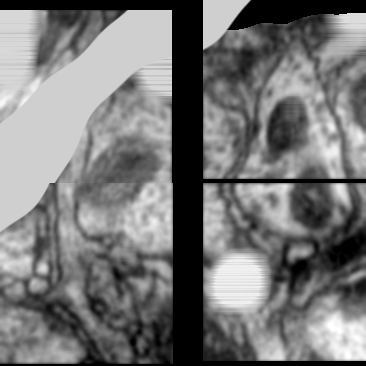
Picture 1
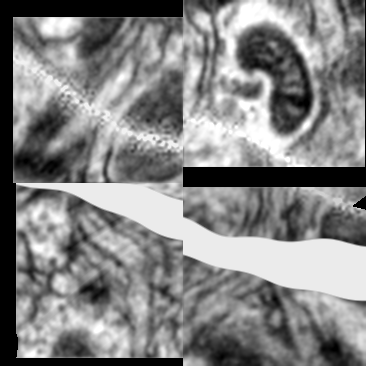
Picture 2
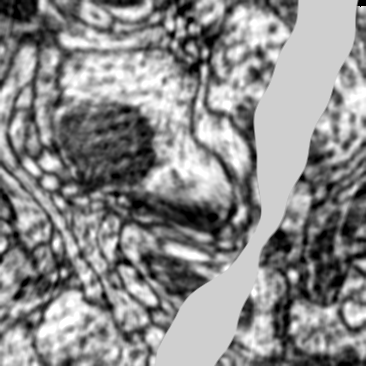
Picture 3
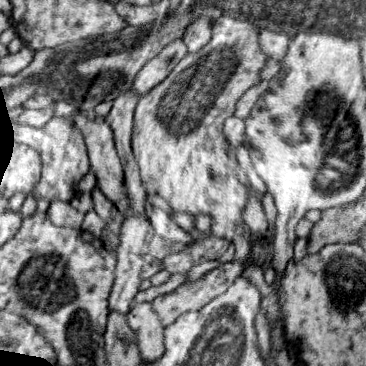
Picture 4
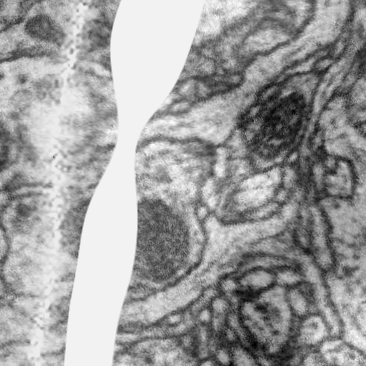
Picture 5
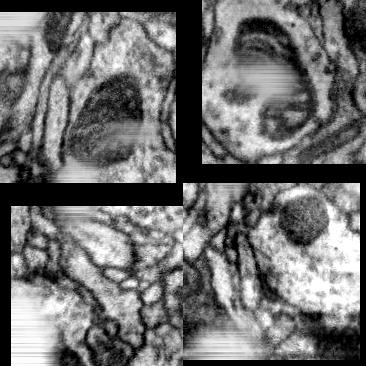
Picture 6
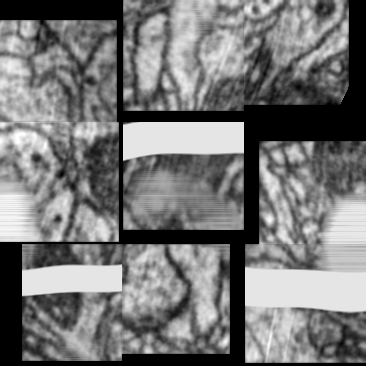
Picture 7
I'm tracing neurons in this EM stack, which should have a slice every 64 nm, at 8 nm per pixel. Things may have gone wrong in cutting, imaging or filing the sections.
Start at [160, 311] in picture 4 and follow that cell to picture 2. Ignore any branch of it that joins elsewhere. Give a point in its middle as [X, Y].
[210, 308]

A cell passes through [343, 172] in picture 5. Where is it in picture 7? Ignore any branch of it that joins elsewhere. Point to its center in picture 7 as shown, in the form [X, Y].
[322, 331]

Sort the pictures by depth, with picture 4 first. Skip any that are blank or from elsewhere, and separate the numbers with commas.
4, 2, 6, 1, 5, 7, 3

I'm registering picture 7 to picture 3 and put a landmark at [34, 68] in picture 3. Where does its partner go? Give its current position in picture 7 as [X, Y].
[170, 51]

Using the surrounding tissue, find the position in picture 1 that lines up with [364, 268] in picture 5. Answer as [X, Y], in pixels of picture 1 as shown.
[10, 345]

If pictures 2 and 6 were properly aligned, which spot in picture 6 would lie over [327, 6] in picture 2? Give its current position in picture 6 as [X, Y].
[336, 30]

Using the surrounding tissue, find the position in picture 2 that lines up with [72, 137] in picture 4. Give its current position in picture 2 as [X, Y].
[54, 206]

